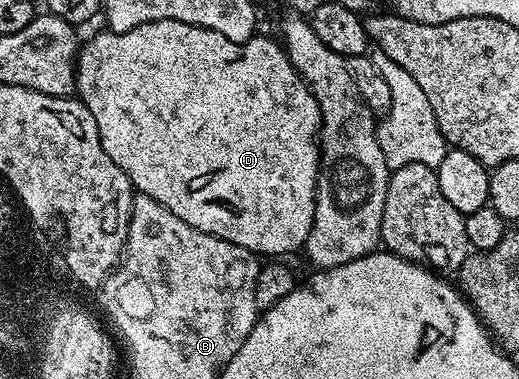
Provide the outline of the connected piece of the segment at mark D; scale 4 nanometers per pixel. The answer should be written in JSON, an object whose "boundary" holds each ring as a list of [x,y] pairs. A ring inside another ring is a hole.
{"boundary":[[[164,19],[140,23],[135,29],[127,29],[127,33],[119,33],[102,29],[94,39],[80,44],[75,64],[75,95],[81,104],[95,117],[95,125],[99,129],[99,137],[107,157],[127,173],[134,188],[148,199],[159,201],[175,217],[187,221],[195,229],[208,235],[217,235],[228,243],[249,245],[249,235],[241,224],[245,223],[245,195],[253,191],[253,195],[265,195],[265,191],[293,191],[293,195],[301,195],[301,183],[297,183],[297,165],[303,162],[303,156],[297,153],[297,109],[303,106],[301,99],[289,95],[285,99],[285,83],[301,83],[301,75],[293,68],[293,62],[285,53],[285,48],[276,38],[260,39],[254,37],[246,43],[227,41],[223,33],[212,31],[206,27],[196,27],[183,21]],[[265,107],[273,107],[269,115],[265,115]]]}

